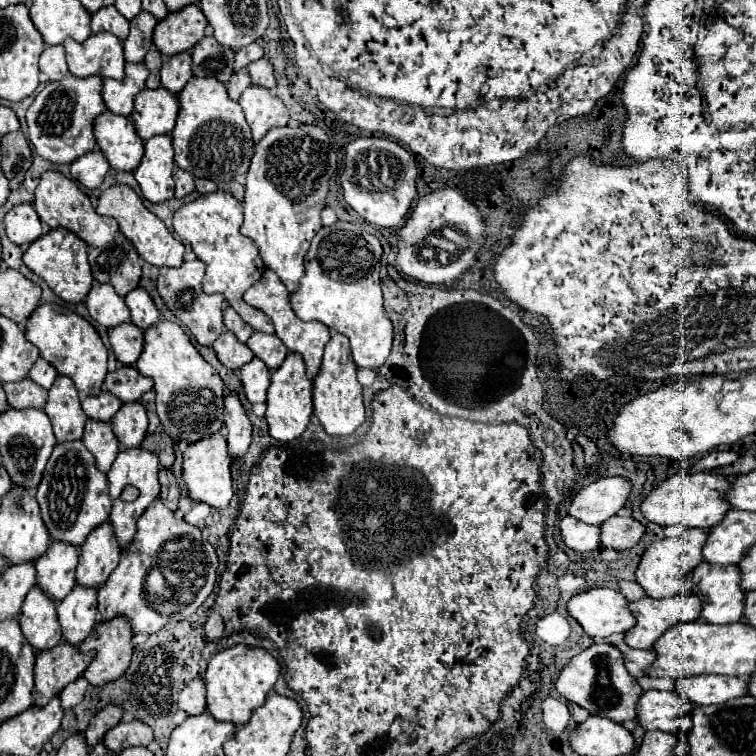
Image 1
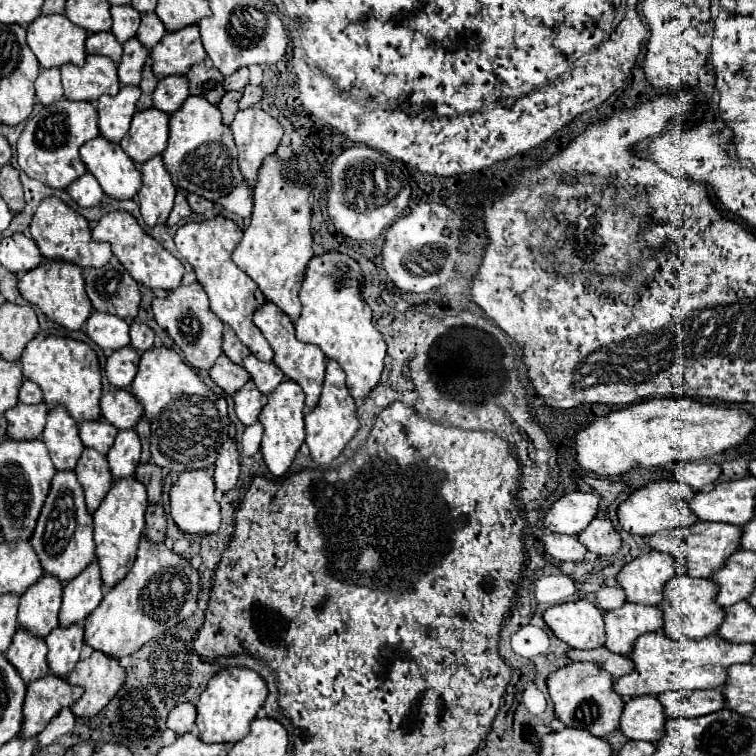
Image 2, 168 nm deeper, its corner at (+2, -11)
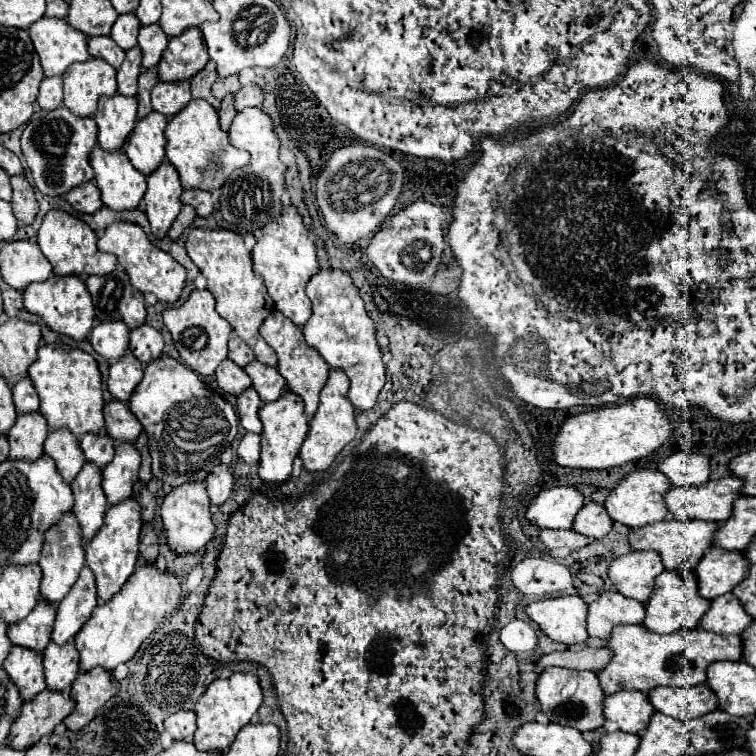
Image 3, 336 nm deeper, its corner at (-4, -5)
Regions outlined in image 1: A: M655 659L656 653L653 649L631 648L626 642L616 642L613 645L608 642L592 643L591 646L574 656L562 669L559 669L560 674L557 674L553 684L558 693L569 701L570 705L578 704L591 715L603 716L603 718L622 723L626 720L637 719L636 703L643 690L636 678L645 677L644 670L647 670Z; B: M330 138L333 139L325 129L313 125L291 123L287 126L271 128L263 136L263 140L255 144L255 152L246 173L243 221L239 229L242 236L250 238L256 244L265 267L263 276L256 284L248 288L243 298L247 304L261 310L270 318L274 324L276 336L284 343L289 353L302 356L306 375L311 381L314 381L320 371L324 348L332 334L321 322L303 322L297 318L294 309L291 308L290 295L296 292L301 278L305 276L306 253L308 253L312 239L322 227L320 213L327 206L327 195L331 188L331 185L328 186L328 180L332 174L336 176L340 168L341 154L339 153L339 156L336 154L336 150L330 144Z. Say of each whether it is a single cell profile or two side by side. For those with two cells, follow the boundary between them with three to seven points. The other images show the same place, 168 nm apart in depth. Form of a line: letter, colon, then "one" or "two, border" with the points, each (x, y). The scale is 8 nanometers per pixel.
A: two, border (612, 645), (621, 653), (625, 669), (635, 679)
B: two, border (265, 269), (272, 270), (290, 294)

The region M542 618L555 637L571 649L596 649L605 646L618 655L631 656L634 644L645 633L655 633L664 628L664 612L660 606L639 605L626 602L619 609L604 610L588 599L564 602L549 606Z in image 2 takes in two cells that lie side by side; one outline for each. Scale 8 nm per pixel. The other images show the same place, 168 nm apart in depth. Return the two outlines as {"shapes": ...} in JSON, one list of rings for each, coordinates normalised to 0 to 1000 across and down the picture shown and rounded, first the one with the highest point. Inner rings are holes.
{"shapes":[[[[778,792],[726,802],[717,817],[734,843],[755,858],[788,858],[800,854],[799,807]]],[[[828,796],[819,806],[802,808],[800,856],[817,866],[835,868],[839,852],[853,837],[866,837],[878,831],[878,810],[873,802],[845,800]]]]}

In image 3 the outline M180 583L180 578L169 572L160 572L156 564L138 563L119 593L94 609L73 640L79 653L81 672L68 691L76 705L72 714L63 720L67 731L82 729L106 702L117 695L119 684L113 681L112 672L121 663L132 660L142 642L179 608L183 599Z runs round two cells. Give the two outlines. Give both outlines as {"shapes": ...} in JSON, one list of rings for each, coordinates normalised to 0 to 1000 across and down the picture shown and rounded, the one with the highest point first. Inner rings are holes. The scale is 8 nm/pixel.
{"shapes":[[[[183,745],[157,784],[143,796],[131,799],[98,843],[107,889],[124,884],[149,889],[160,877],[175,873],[188,849],[237,804],[242,792],[238,771],[238,765],[224,757],[212,757],[206,746]]],[[[135,884],[104,889],[90,914],[101,933],[95,944],[83,952],[89,967],[108,964],[140,929],[155,919],[157,905],[149,901],[148,893],[148,889]]]]}

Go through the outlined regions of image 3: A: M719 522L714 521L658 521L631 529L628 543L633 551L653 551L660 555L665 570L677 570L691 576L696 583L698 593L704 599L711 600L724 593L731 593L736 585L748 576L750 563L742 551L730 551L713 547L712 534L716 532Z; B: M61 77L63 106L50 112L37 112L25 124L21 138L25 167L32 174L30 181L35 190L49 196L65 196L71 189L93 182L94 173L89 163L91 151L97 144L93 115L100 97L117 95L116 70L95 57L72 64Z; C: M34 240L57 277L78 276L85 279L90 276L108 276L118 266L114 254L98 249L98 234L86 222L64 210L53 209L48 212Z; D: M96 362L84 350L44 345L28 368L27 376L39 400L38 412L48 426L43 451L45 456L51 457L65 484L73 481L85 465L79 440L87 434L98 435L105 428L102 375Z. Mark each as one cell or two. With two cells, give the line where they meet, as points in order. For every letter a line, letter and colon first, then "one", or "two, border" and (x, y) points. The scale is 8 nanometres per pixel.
A: two, border (712, 547), (709, 547), (694, 565), (683, 565), (677, 570)
B: two, border (63, 106), (77, 116), (92, 117)
C: one
D: two, border (49, 432), (64, 428), (78, 440)

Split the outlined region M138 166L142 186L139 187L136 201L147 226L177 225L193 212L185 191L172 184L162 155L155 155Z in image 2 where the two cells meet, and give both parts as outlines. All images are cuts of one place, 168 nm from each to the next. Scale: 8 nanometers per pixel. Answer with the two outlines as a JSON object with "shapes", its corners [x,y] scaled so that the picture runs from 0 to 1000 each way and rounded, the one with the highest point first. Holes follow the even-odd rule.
{"shapes":[[[[205,205],[183,220],[188,246],[184,247],[180,266],[190,294],[197,300],[220,296],[231,271],[234,247],[228,243],[217,209],[214,205]]],[[[234,250],[231,258],[231,271],[220,291],[220,296],[234,298],[238,292],[241,292],[241,290],[245,290],[245,287],[247,288],[254,280],[255,279],[247,265],[247,257],[245,253]]]]}

